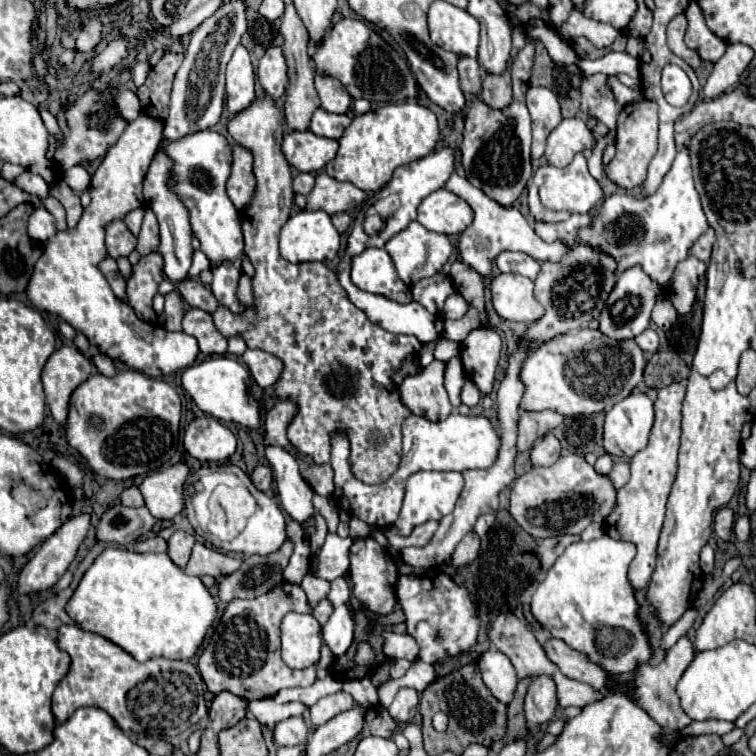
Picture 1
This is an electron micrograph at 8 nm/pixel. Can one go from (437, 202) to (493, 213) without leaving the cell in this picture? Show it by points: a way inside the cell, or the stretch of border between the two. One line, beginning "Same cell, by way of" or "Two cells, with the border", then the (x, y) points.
Two cells, with the border (445, 187), (467, 202), (473, 211), (472, 224), (469, 224), (469, 227), (456, 238)

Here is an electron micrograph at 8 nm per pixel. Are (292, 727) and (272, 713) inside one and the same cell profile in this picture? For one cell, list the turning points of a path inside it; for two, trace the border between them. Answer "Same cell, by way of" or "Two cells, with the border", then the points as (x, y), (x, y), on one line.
Two cells, with the border (274, 729), (274, 727), (277, 725), (277, 722), (280, 722), (281, 720), (286, 720), (290, 717), (305, 717)

